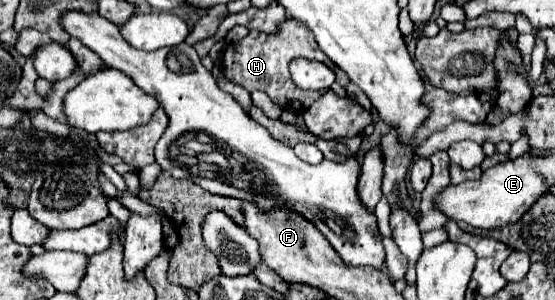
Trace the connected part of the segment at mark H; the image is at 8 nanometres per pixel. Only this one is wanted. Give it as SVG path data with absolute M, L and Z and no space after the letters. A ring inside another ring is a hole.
M289 18L287 22L281 24L281 30L277 34L263 34L263 32L255 32L251 30L243 40L227 44L225 52L223 52L223 68L225 68L225 78L243 86L245 90L253 92L253 90L263 90L269 94L269 98L279 104L283 108L283 102L287 102L291 108L295 110L305 110L311 106L313 100L317 100L317 94L301 94L301 88L293 88L293 80L289 74L289 60L301 56L301 58L309 58L309 60L319 60L323 64L327 64L335 74L337 74L337 82L341 86L349 84L349 76L333 66L333 62L329 62L329 58L319 50L315 38L311 36L311 30L307 26L303 26L299 20Z

